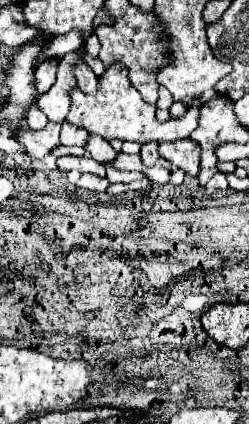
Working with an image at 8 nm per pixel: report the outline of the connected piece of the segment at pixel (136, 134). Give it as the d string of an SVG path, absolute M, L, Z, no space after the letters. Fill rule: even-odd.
M120 63L106 69L106 73L100 77L98 91L94 95L84 95L80 89L74 89L70 97L72 97L72 105L66 121L76 127L88 129L92 135L100 135L106 141L112 141L112 139L138 141L138 143L176 141L176 139L190 137L190 133L198 127L198 107L190 107L186 115L180 119L172 119L164 123L156 121L154 105L148 105L140 97L140 93L130 85L128 71L120 67Z

